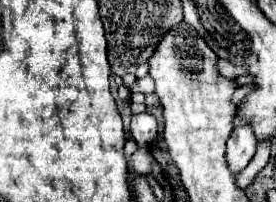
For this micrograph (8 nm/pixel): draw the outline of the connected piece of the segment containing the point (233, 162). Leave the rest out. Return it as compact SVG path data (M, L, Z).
M242 125L242 127L234 127L230 139L228 139L228 151L226 151L226 159L228 159L228 165L232 171L242 171L248 161L252 159L254 151L256 151L256 137L254 137L254 131L252 127L248 125Z

